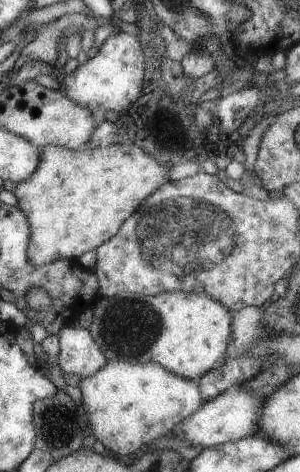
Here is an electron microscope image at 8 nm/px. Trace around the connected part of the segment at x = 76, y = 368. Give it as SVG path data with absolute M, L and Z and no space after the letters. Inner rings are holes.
M77 325L61 326L56 334L59 353L54 362L63 373L86 378L108 362L87 328Z

